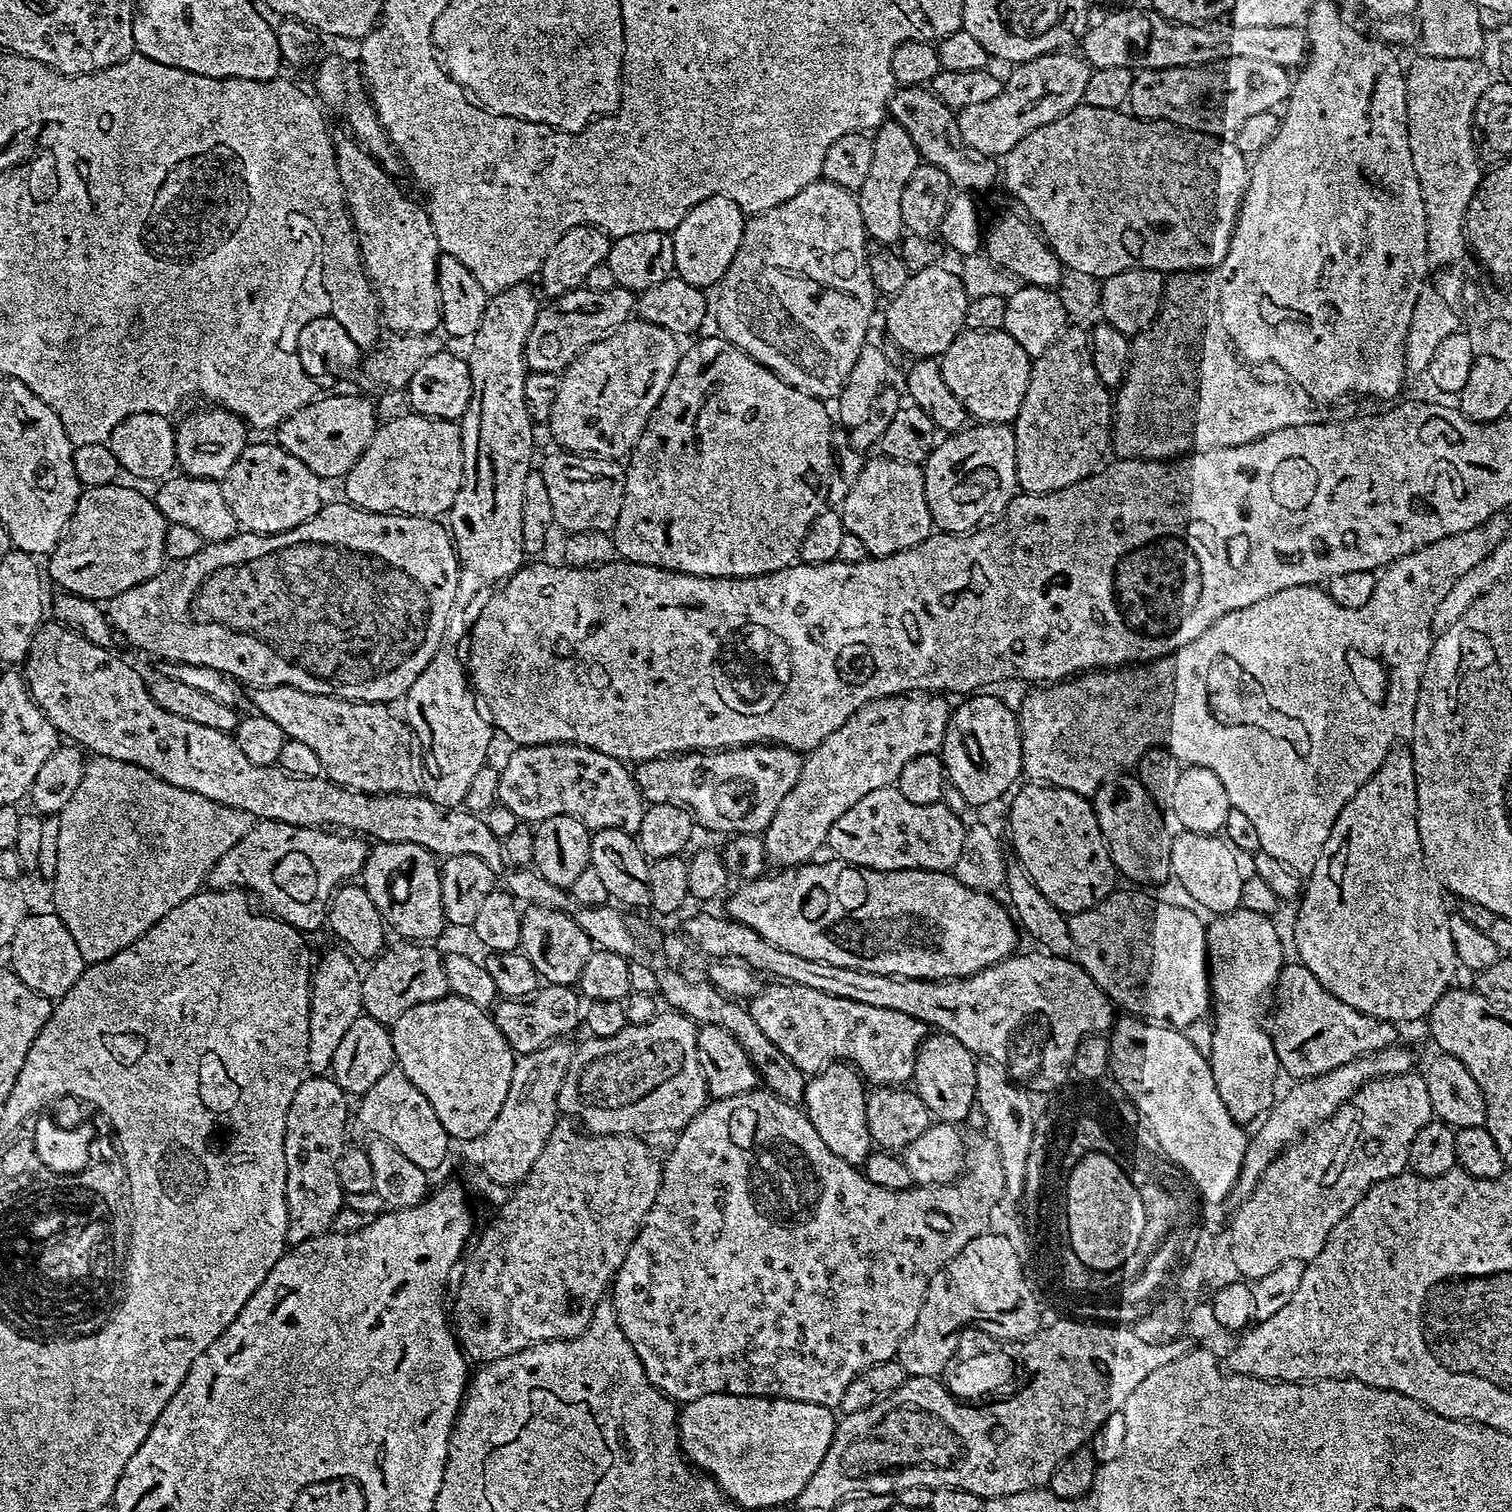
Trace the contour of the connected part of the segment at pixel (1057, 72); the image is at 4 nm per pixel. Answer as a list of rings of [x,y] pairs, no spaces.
[[[1072,50],[1047,52],[1044,56],[1015,65],[1008,80],[1006,76],[1003,81],[998,98],[959,109],[954,116],[954,132],[959,143],[975,155],[1003,158],[1018,146],[1018,142],[1022,142],[1022,138],[1026,138],[1026,134],[1078,107],[1083,101],[1092,68],[1084,56],[1068,51]]]

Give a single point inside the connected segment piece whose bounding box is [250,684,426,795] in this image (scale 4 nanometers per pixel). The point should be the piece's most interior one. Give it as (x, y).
(363, 747)

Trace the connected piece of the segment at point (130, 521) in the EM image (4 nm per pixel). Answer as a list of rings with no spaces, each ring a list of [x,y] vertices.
[[[120,482],[84,488],[64,537],[47,557],[47,579],[52,579],[57,589],[75,596],[110,602],[118,594],[145,584],[165,567],[164,543],[168,525],[155,499],[138,494],[136,489],[127,488]]]

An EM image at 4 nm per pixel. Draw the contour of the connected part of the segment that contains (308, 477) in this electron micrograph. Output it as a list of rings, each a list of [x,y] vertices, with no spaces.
[[[276,442],[272,444],[249,443],[245,446],[240,451],[240,456],[234,462],[234,466],[230,466],[224,479],[219,481],[219,486],[222,490],[222,498],[226,498],[226,506],[230,506],[237,525],[249,532],[261,534],[285,532],[307,522],[322,507],[320,477],[315,476],[305,464],[298,462],[298,458],[294,458],[294,454],[290,454]]]

